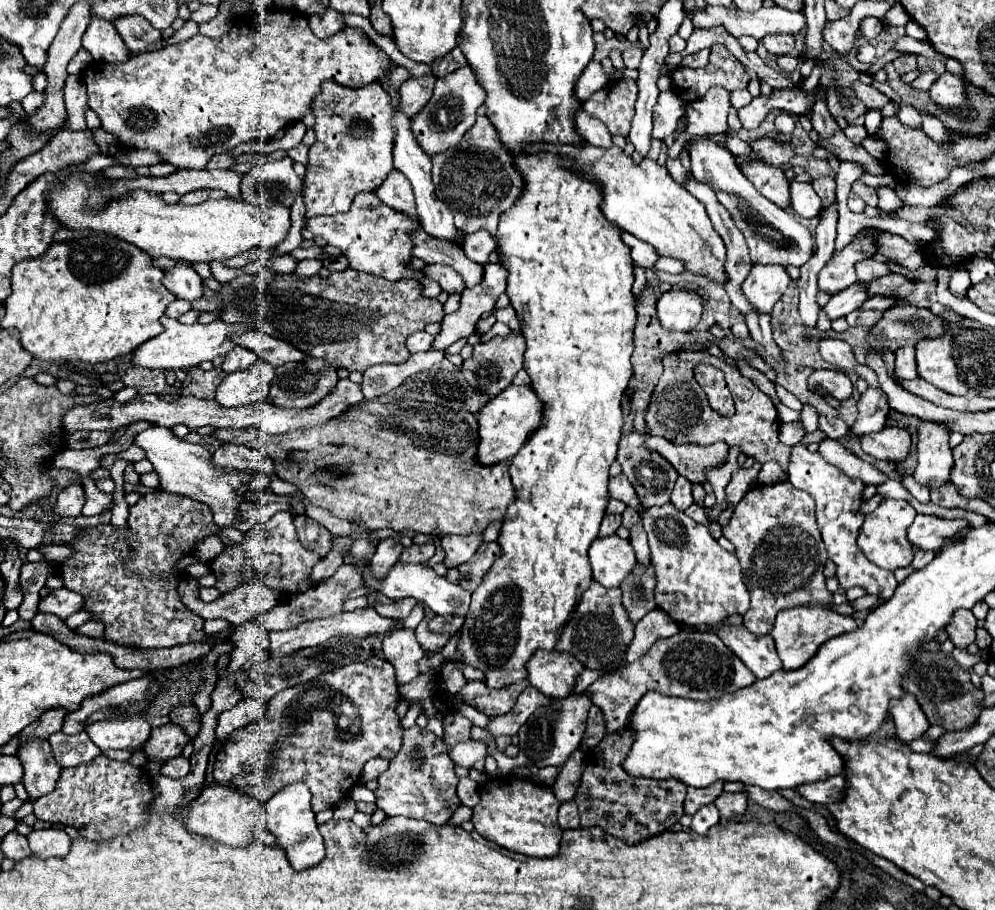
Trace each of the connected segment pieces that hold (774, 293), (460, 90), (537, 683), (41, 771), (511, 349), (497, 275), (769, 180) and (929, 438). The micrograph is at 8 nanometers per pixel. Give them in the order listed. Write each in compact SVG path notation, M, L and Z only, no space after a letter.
M766 264L766 266L752 266L748 278L742 284L742 290L748 298L748 302L760 310L770 312L772 306L780 300L784 290L790 284L790 276L784 266L778 264Z
M470 66L438 78L430 102L412 118L412 130L416 130L416 140L420 142L420 146L424 146L424 152L434 156L456 146L466 130L472 128L476 120L476 108L484 104L484 96L486 92L476 82L476 74Z
M536 650L526 664L526 670L528 682L542 694L548 698L566 698L584 666L580 666L580 662L568 652Z
M28 738L24 746L18 748L18 758L24 764L22 782L32 802L54 790L62 768L56 764L48 740Z
M512 330L508 336L496 336L490 342L476 344L472 356L462 362L462 374L470 386L490 396L496 396L512 384L512 378L518 374L518 370L522 370L522 366L524 366L524 336Z
M488 262L484 266L484 278L478 286L474 288L466 288L462 292L462 300L460 300L460 308L454 312L454 314L448 314L444 320L442 320L442 332L436 336L434 344L432 344L432 350L446 350L450 344L454 344L456 340L460 338L468 338L472 332L474 332L474 326L476 322L484 316L484 314L490 314L496 306L496 300L498 296L506 290L506 278L508 278L508 270L500 264L500 262Z
M746 162L742 172L754 184L754 188L776 206L784 210L790 206L790 182L786 180L784 170L764 166L762 162Z
M922 422L916 432L918 466L914 480L924 486L940 486L950 480L952 450L948 446L950 432L936 422Z

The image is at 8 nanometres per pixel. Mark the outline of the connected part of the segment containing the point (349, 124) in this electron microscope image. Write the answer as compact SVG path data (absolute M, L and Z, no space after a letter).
M322 82L320 94L312 102L312 112L316 116L314 132L316 142L310 146L310 160L304 176L304 220L322 216L322 214L340 214L348 212L354 196L358 192L376 190L384 178L392 172L392 106L388 94L378 82L370 82L362 88L348 88L336 82Z

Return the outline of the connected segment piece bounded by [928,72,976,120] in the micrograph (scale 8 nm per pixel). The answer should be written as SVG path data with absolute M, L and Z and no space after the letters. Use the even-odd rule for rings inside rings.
M944 72L928 90L930 100L948 114L960 116L962 120L970 120L976 116L976 110L966 102L966 92L962 78L950 72Z

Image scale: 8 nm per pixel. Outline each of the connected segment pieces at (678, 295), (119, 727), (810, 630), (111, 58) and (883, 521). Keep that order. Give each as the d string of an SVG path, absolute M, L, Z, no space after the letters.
M668 290L658 300L658 320L666 330L690 332L700 322L702 296L692 290Z
M120 714L116 718L98 720L86 726L90 740L104 752L108 748L140 750L150 738L150 724L138 714Z
M796 606L790 610L784 610L776 616L774 628L772 628L772 638L776 642L776 650L778 656L782 660L782 668L784 670L796 670L800 666L804 666L814 654L816 650L830 638L836 638L844 632L852 632L856 630L856 622L850 616L842 616L830 608L806 608L806 606Z
M94 18L82 38L82 46L92 54L94 60L120 64L130 60L130 50L124 40L116 32L112 22L104 22L102 18Z
M884 500L874 512L866 516L864 526L860 530L858 546L864 552L864 556L884 570L896 570L896 568L910 566L914 558L914 550L906 536L906 530L914 522L914 516L916 516L916 510L906 500Z

